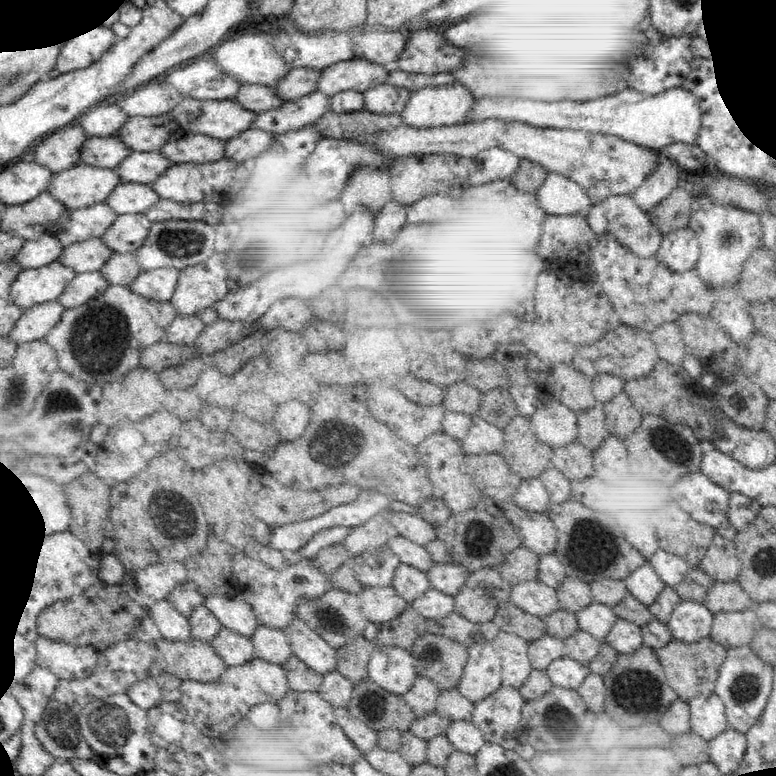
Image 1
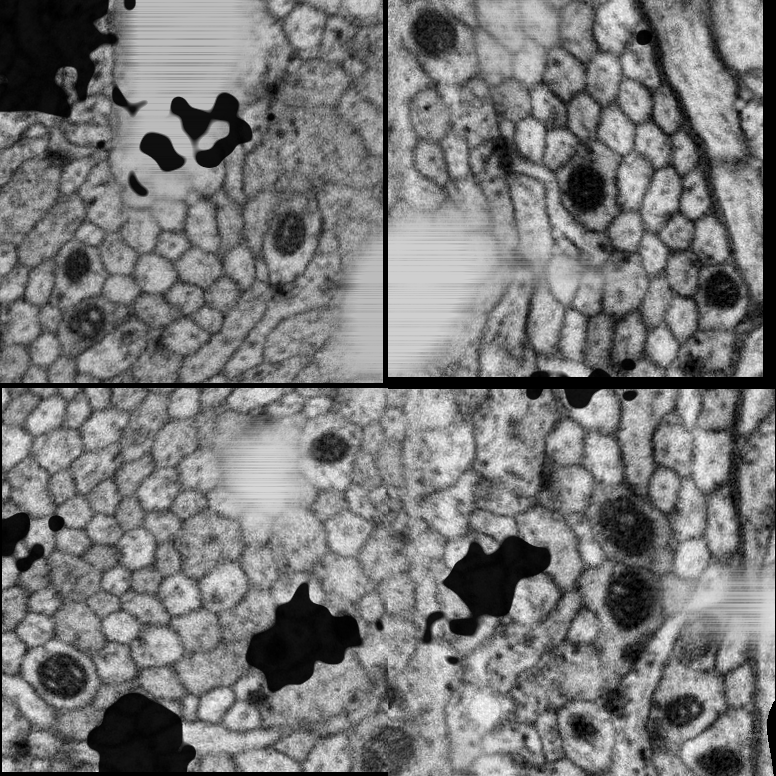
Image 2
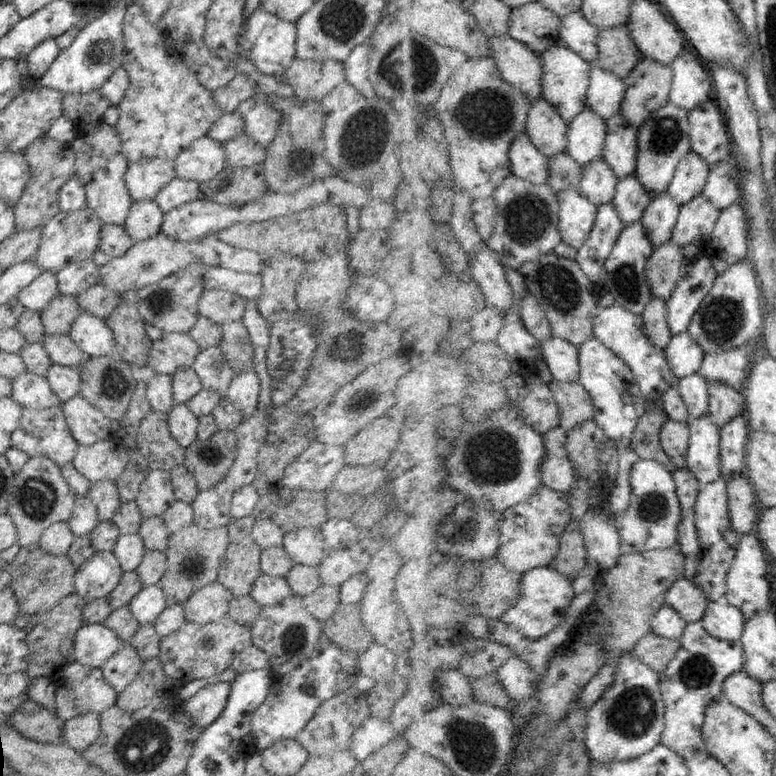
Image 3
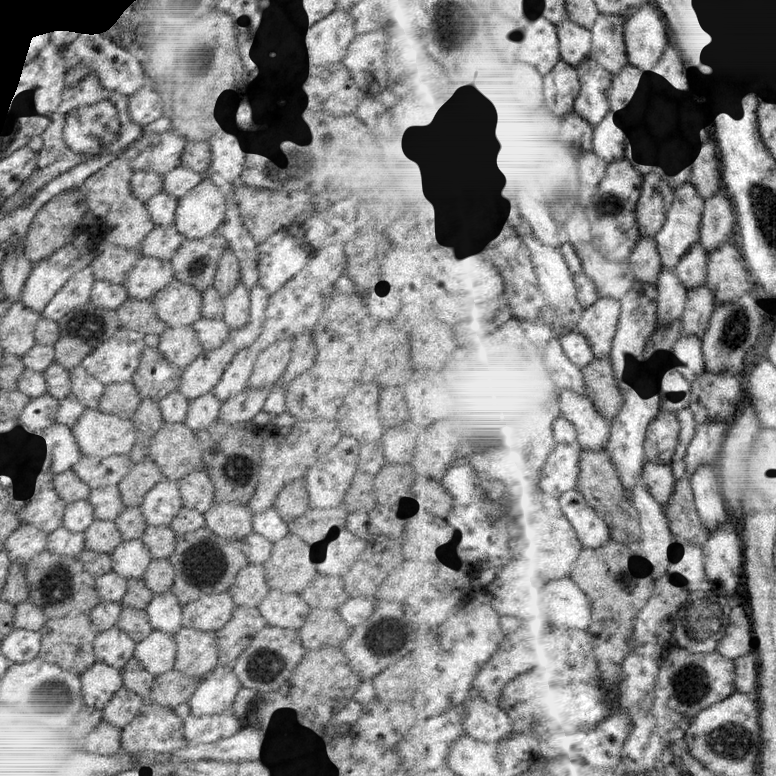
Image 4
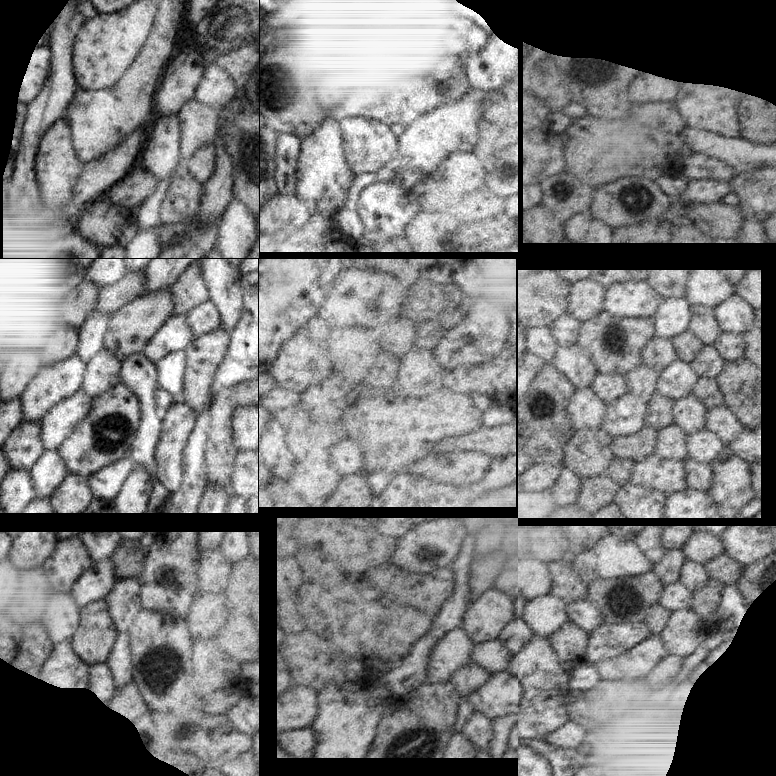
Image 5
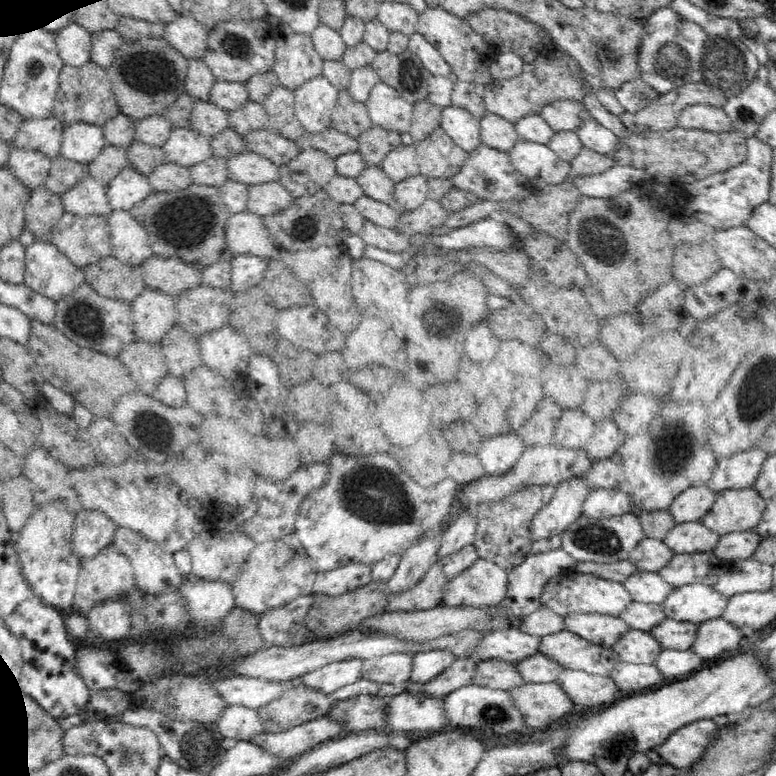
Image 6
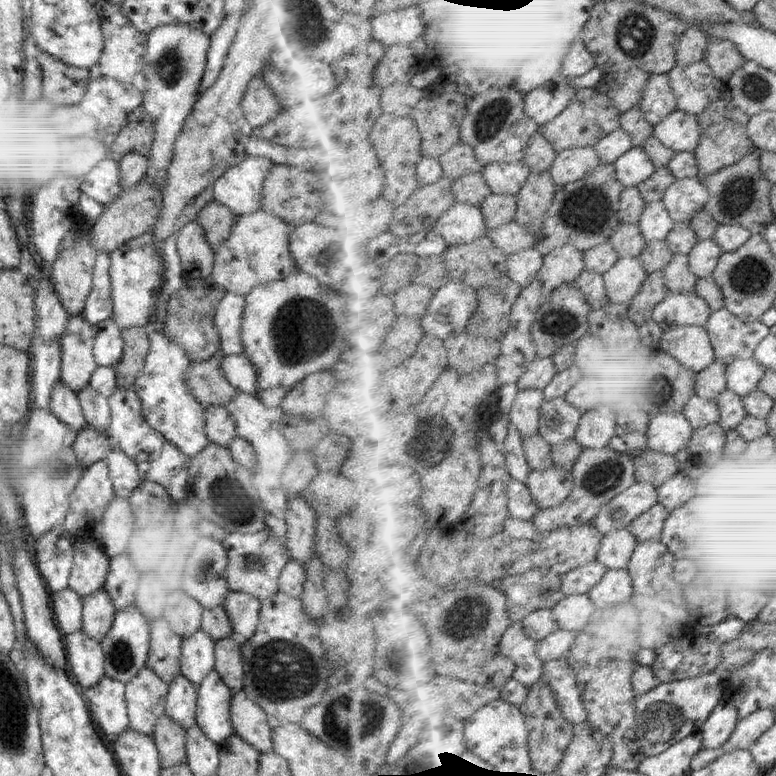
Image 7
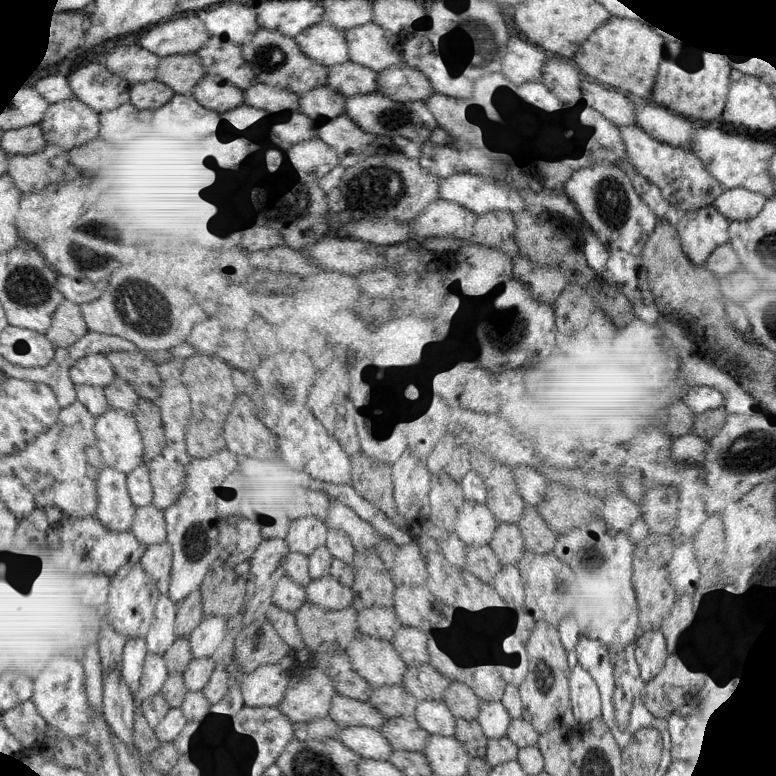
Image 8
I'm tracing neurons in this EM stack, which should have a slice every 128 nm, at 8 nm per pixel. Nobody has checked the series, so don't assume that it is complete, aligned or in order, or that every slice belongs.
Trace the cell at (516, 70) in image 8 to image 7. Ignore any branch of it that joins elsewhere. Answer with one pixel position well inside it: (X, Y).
(43, 433)

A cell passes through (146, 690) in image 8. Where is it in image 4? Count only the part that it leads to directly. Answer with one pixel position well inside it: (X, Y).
(78, 292)

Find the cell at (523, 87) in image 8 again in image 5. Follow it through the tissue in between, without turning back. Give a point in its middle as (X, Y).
(89, 332)

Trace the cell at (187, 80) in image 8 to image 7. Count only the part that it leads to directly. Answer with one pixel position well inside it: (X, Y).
(167, 738)

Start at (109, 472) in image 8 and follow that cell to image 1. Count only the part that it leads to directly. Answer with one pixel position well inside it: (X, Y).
(234, 649)

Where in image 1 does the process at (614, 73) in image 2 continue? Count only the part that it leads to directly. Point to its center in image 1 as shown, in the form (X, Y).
(81, 182)

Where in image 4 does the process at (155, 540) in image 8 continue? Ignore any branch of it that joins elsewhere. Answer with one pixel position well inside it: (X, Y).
(163, 243)

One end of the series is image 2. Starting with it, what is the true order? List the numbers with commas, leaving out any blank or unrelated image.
2, 5, 4, 6, 1, 7, 3, 8

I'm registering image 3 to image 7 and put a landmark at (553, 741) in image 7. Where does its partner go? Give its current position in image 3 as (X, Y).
(213, 33)

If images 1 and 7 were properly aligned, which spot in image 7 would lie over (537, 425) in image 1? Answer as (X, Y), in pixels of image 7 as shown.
(452, 240)

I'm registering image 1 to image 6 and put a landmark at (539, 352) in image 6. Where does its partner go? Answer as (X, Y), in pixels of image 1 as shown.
(236, 408)

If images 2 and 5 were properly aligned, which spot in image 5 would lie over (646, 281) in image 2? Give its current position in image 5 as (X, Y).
(110, 325)

